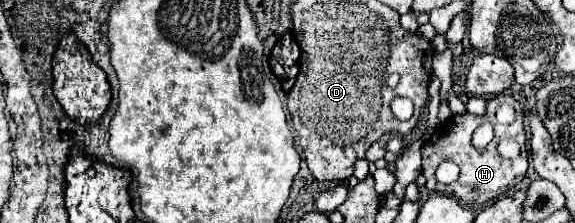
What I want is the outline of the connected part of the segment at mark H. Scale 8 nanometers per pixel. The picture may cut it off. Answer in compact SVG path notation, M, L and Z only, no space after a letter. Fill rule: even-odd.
M499 94L487 102L487 114L485 116L473 116L473 114L463 114L463 116L453 116L447 122L439 124L435 134L431 136L431 146L429 140L423 144L423 176L427 178L427 190L429 192L439 192L445 196L453 196L463 204L485 204L493 198L503 196L509 192L517 182L525 178L527 172L527 150L525 150L525 130L523 130L523 110L521 104L507 94ZM499 104L511 104L517 110L517 120L511 126L503 126L495 120L495 110ZM483 122L491 122L495 130L495 138L485 146L485 148L473 148L471 146L471 136L473 130L479 128ZM441 160L451 160L461 168L461 176L457 182L445 186L435 180L435 168L441 164Z

